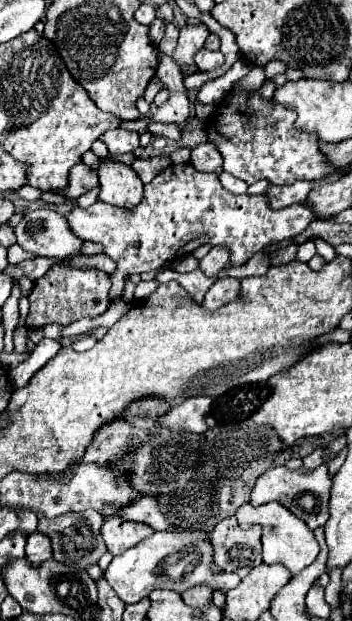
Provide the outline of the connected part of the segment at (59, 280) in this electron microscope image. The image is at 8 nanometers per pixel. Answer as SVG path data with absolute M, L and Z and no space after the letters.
M53 265L43 277L35 281L35 287L29 295L31 309L27 315L27 329L45 327L47 323L69 325L83 317L101 315L109 307L109 287L111 287L111 279L103 271Z

